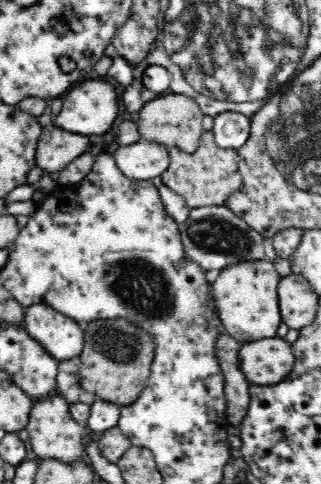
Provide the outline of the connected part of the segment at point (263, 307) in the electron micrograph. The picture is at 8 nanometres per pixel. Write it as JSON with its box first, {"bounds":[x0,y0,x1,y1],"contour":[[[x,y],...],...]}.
{"bounds":[211,258,281,343],"contour":[[[267,258],[238,261],[220,271],[211,284],[211,296],[224,330],[239,343],[274,338],[281,323],[277,286],[280,274]]]}

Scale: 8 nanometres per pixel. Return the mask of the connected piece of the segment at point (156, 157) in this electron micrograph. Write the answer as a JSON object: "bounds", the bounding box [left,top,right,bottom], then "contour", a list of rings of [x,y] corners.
{"bounds":[113,140,170,180],"contour":[[[145,140],[120,145],[113,158],[122,174],[134,180],[151,180],[161,176],[170,160],[166,146]]]}

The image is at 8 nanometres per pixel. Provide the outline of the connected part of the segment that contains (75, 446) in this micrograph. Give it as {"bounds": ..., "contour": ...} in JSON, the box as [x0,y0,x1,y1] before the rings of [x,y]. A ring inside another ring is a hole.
{"bounds":[27,391,85,463],"contour":[[[57,391],[52,396],[38,398],[33,404],[34,406],[32,406],[29,414],[27,430],[30,434],[29,440],[32,450],[38,458],[54,458],[64,463],[73,463],[78,459],[84,458],[85,452],[82,444],[84,426],[70,415],[70,411],[68,411],[69,403],[63,396]]]}

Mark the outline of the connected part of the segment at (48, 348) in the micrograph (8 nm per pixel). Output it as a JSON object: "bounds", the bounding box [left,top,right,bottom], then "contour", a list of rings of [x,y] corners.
{"bounds":[24,305,84,361],"contour":[[[50,305],[24,308],[26,332],[56,361],[78,358],[84,346],[84,326]]]}

